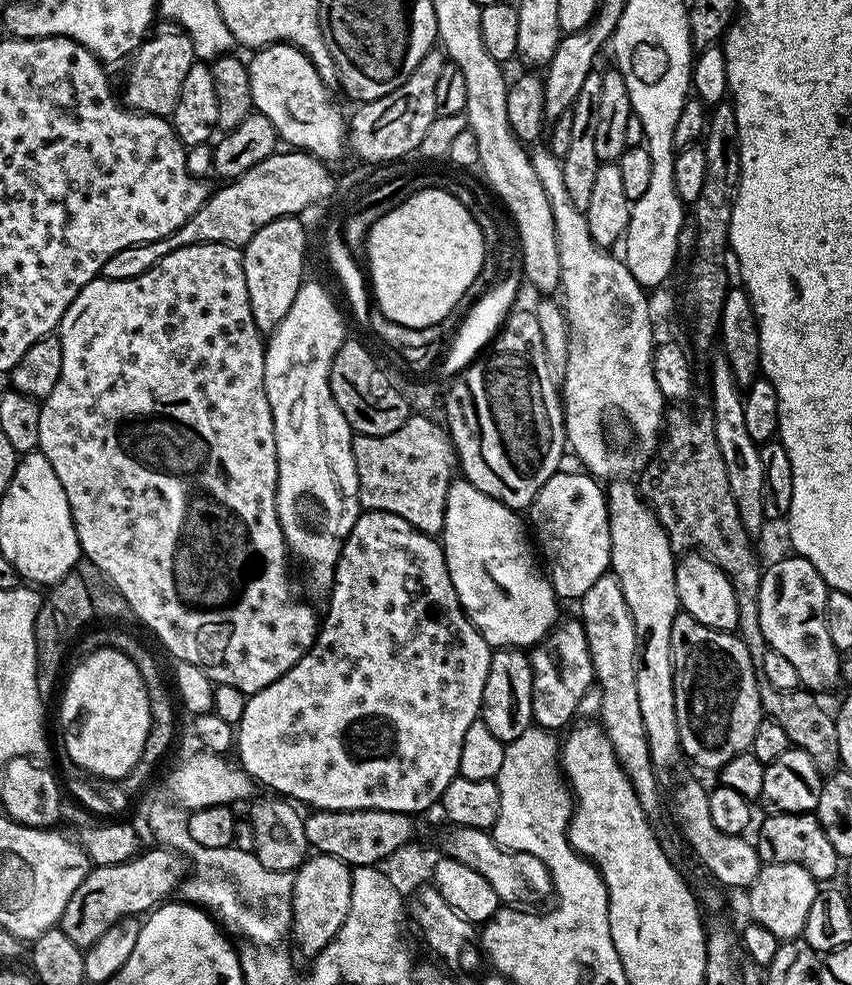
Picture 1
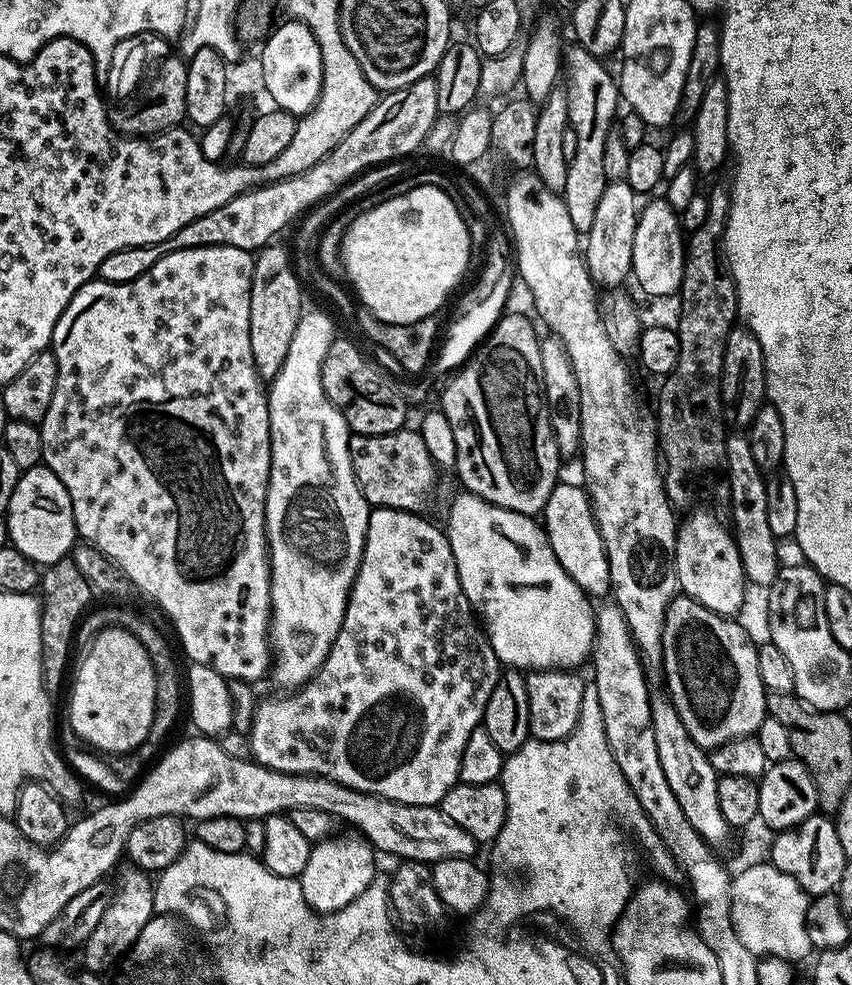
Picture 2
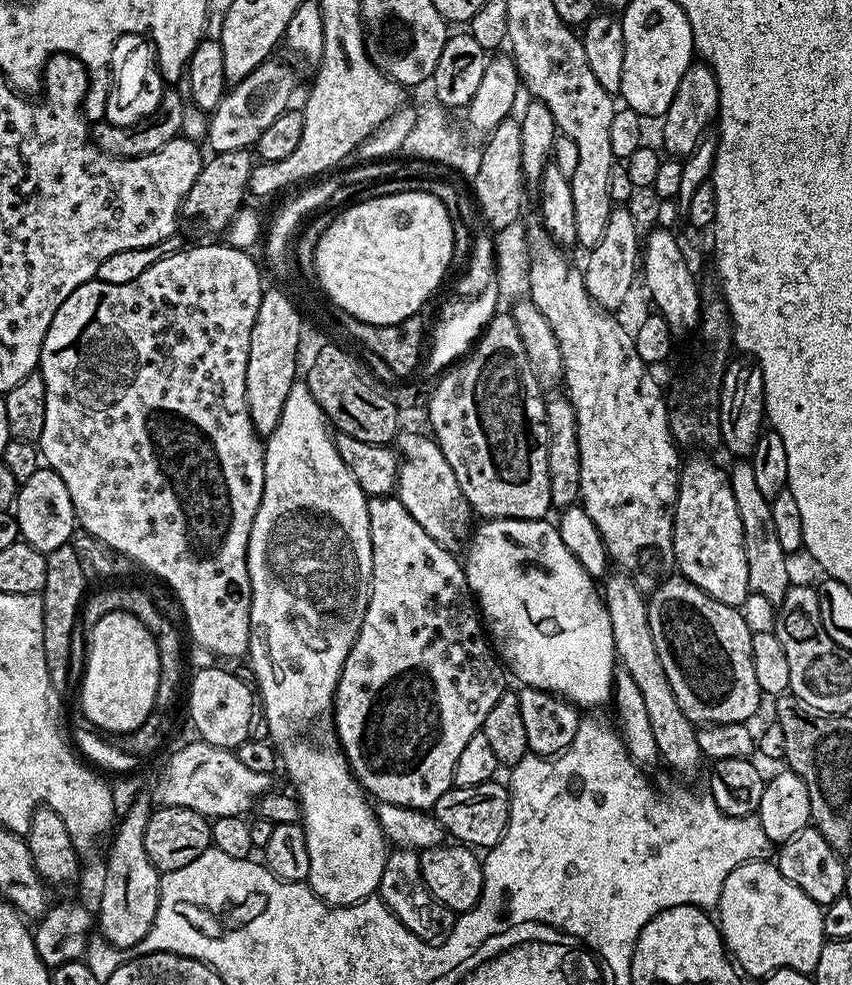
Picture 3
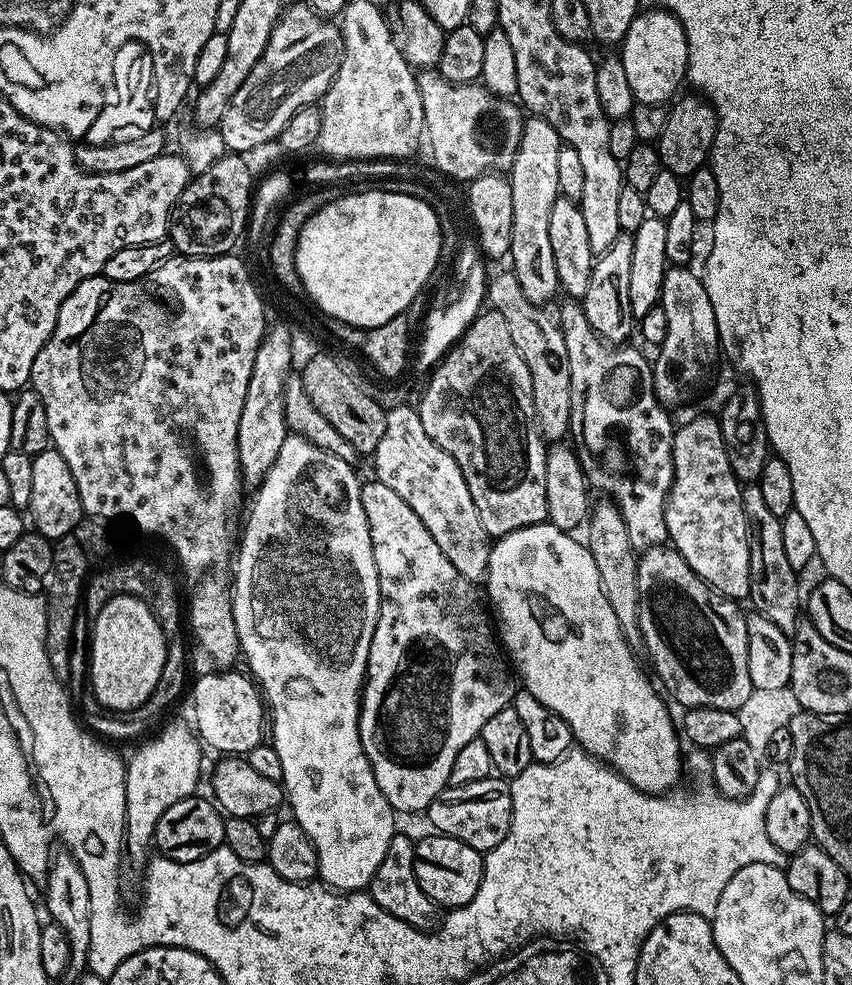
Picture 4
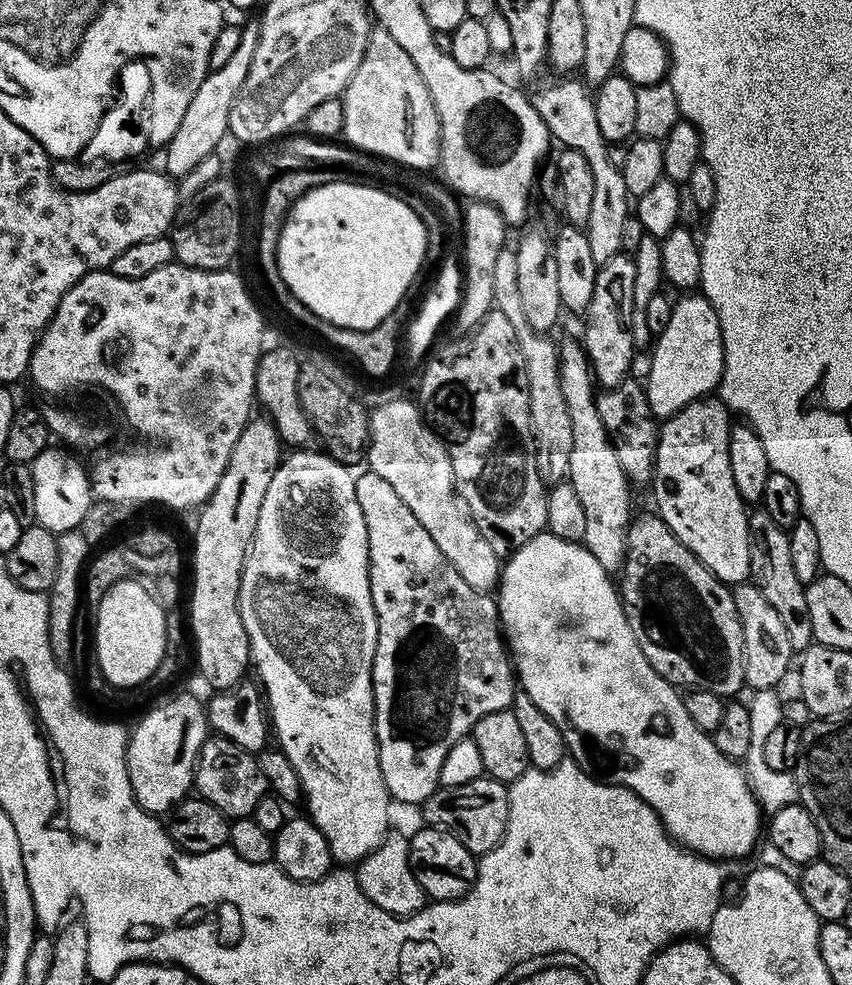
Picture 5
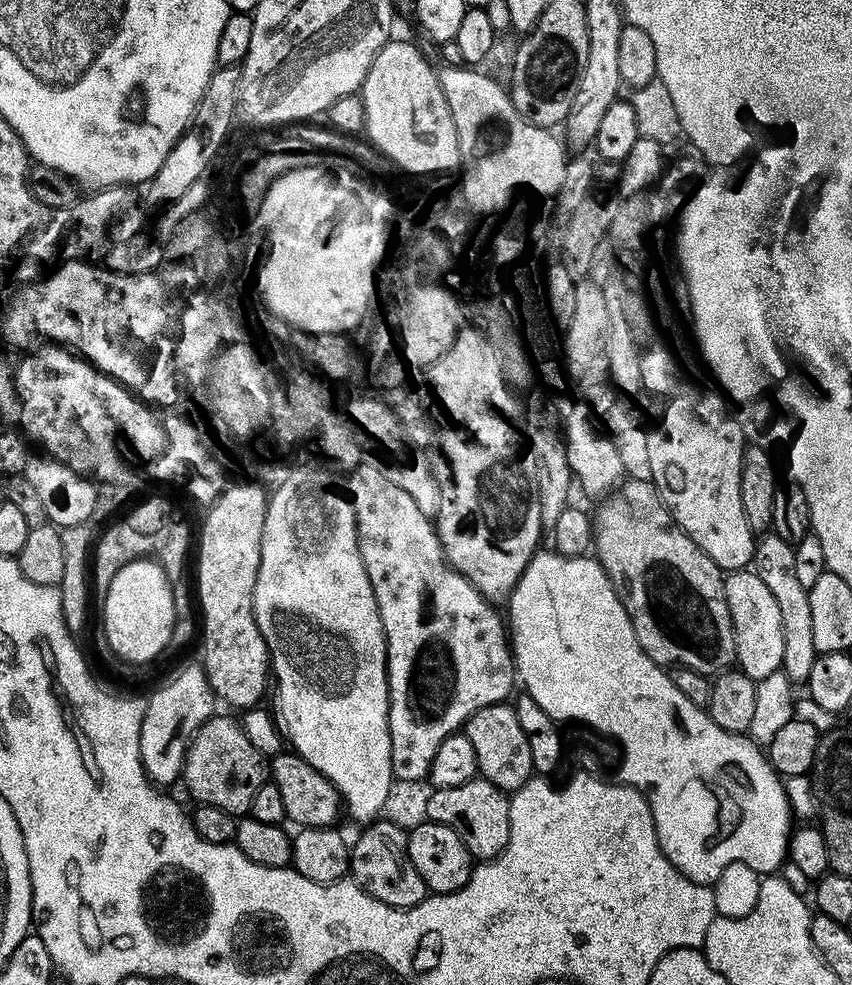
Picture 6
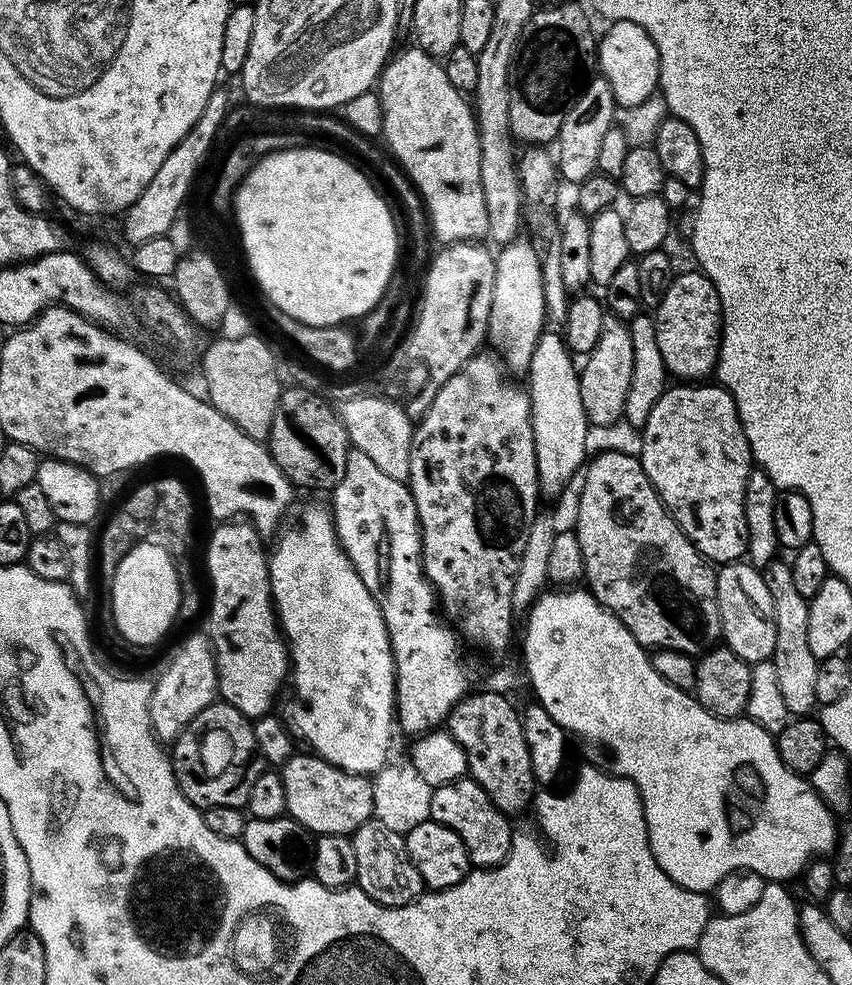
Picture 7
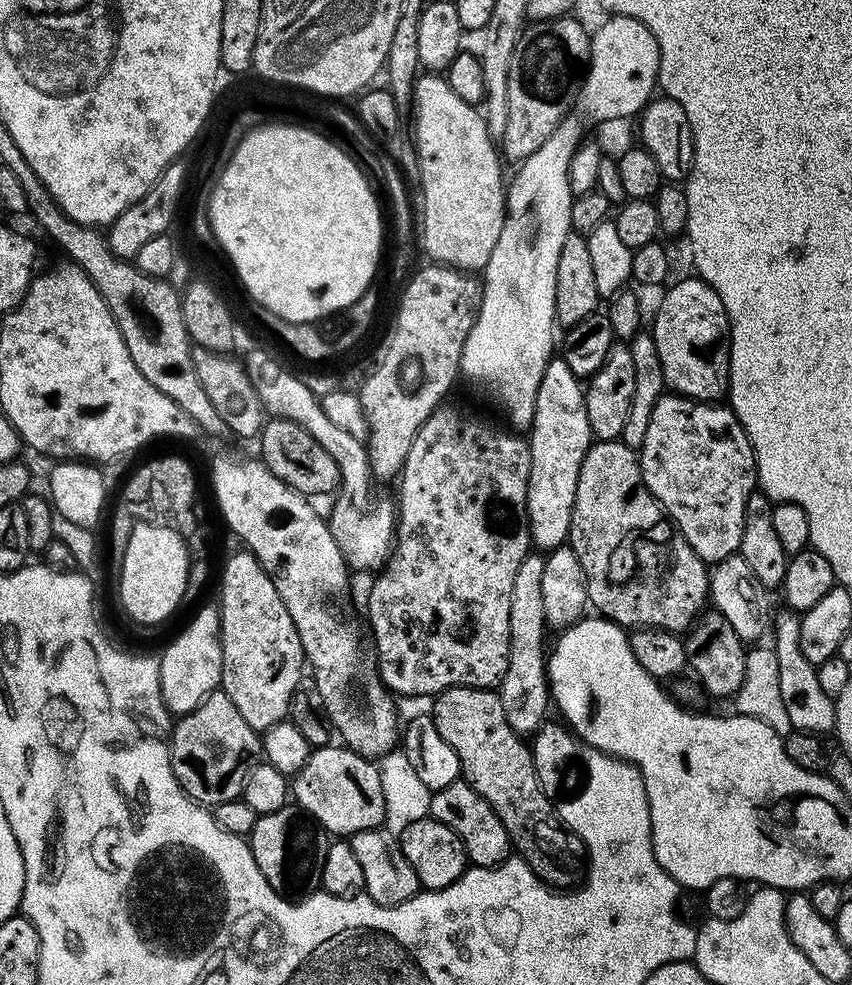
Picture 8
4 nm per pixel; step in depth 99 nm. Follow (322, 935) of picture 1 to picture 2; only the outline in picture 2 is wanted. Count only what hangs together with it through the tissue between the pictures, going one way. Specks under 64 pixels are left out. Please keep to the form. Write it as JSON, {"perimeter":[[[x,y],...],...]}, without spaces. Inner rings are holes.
{"perimeter":[[[336,834],[312,845],[306,870],[302,870],[298,879],[302,886],[302,894],[313,912],[321,914],[340,912],[346,906],[350,906],[350,902],[354,902],[354,898],[358,898],[362,890],[366,890],[366,886],[370,886],[370,882],[378,874],[376,868],[378,856],[372,845],[359,835],[351,835]]]}

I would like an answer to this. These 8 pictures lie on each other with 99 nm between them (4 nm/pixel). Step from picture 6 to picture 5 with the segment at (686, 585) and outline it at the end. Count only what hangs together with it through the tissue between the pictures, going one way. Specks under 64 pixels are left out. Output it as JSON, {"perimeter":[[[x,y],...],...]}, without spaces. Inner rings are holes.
{"perimeter":[[[658,514],[651,515],[652,516],[637,515],[632,523],[629,524],[628,549],[626,550],[622,575],[619,577],[621,580],[618,580],[618,591],[624,601],[624,612],[628,616],[630,630],[634,630],[634,638],[638,638],[638,646],[642,650],[642,654],[646,654],[650,666],[654,666],[654,670],[657,674],[660,675],[663,680],[667,680],[669,684],[679,686],[684,690],[701,688],[721,698],[735,697],[732,695],[734,695],[739,688],[743,689],[745,687],[745,682],[744,639],[742,638],[742,626],[738,618],[738,610],[734,606],[734,598],[732,597],[733,589],[729,587],[729,585],[723,584],[723,582],[672,533],[670,526],[666,526],[666,522],[661,516]]]}

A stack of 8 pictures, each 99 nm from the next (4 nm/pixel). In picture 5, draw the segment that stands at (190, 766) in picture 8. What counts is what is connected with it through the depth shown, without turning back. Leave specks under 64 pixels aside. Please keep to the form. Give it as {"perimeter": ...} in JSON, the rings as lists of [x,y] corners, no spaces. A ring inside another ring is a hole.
{"perimeter":[[[215,734],[204,741],[200,757],[196,760],[194,788],[199,799],[218,806],[229,818],[251,817],[254,806],[258,806],[260,799],[270,792],[259,759],[242,746]]]}

